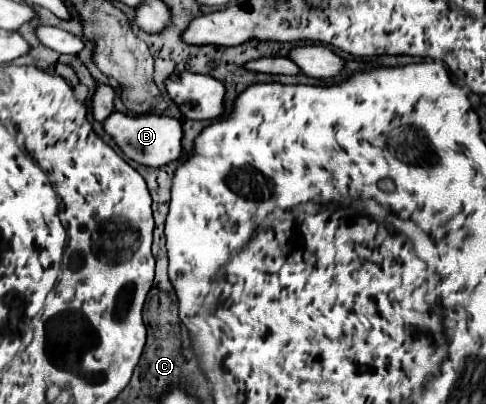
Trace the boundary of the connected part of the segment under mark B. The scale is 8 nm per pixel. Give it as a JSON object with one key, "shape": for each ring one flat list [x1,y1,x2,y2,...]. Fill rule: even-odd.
{"shape":[[113,112,103,122,105,132,117,142,117,146,123,150,123,154,139,164,145,166,165,166,181,156,181,122,171,116,159,116,159,114,143,114,143,116,131,116,125,112]]}

